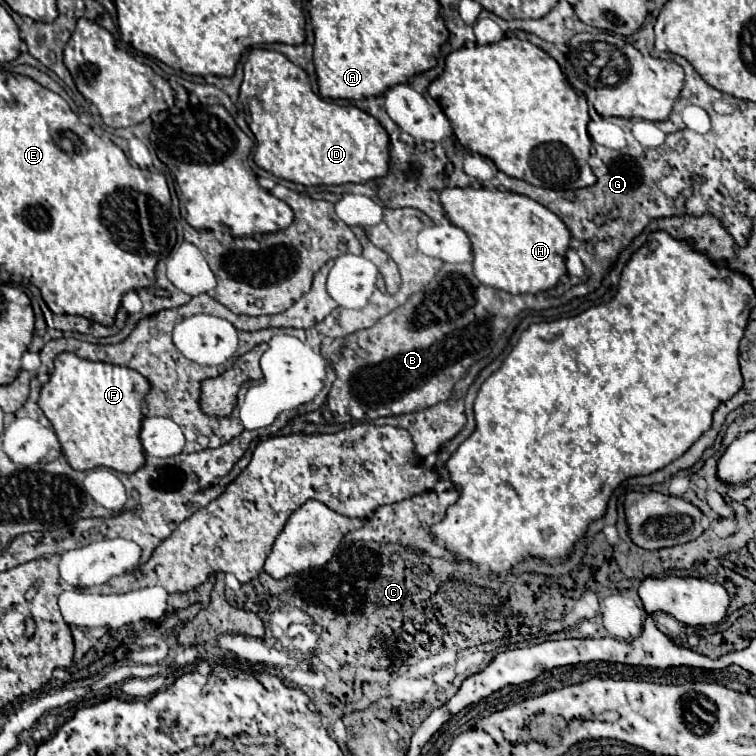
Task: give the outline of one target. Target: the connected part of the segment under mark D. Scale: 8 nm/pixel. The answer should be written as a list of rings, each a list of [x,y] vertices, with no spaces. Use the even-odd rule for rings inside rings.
[[[253,48],[249,52],[239,98],[243,102],[245,120],[257,140],[253,160],[259,168],[277,178],[291,180],[303,186],[333,186],[375,180],[385,176],[389,170],[389,134],[385,132],[385,128],[357,106],[337,106],[335,102],[321,100],[317,94],[313,94],[307,72],[281,52],[265,48]]]

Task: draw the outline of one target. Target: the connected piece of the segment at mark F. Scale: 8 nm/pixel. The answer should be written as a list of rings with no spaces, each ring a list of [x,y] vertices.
[[[63,352],[55,358],[55,370],[49,382],[43,384],[37,404],[53,424],[61,450],[73,470],[105,466],[131,474],[145,462],[139,430],[147,390],[149,382],[131,368],[91,362],[73,352]]]

